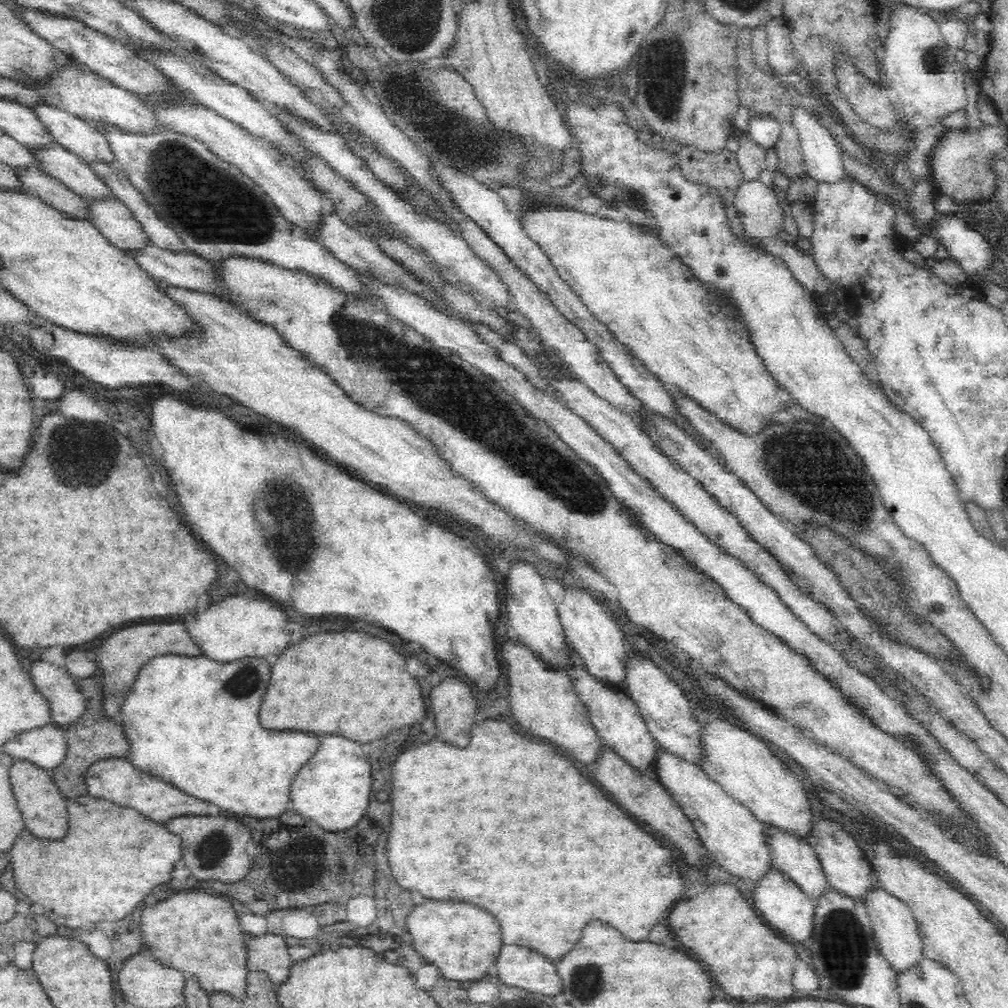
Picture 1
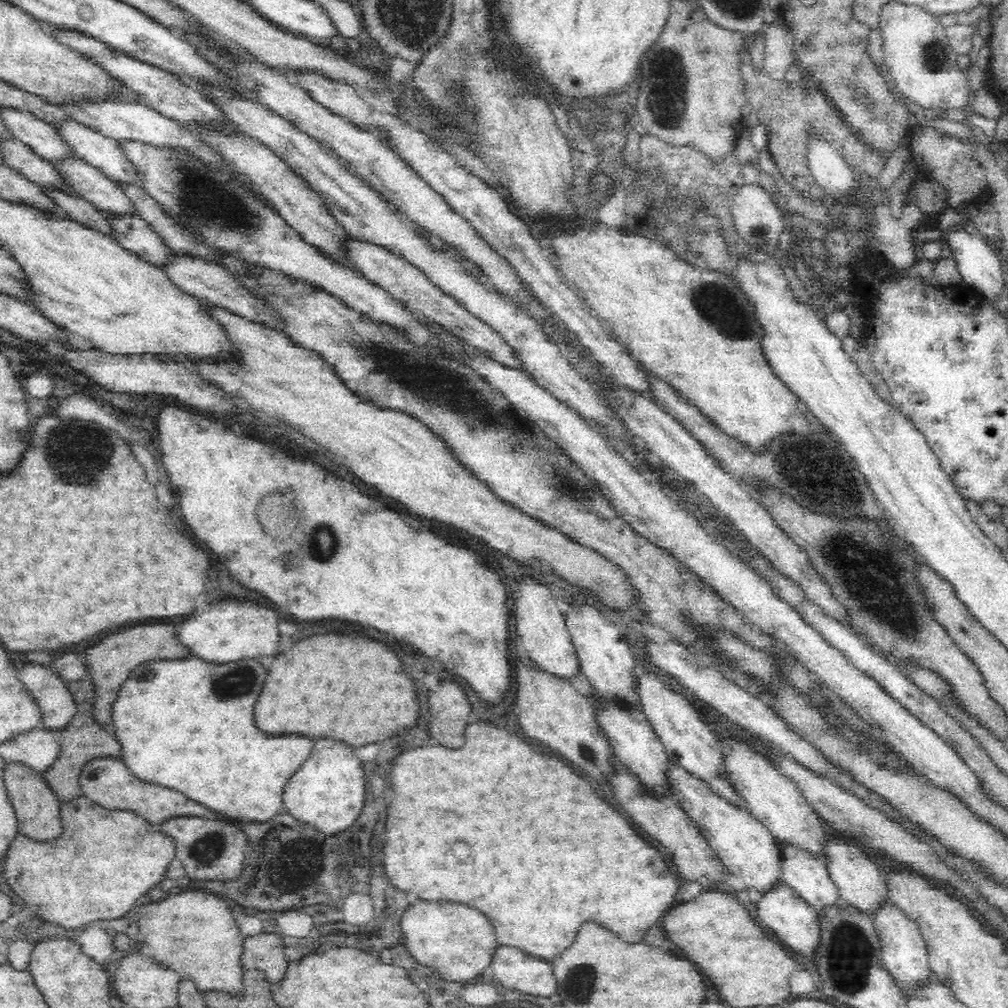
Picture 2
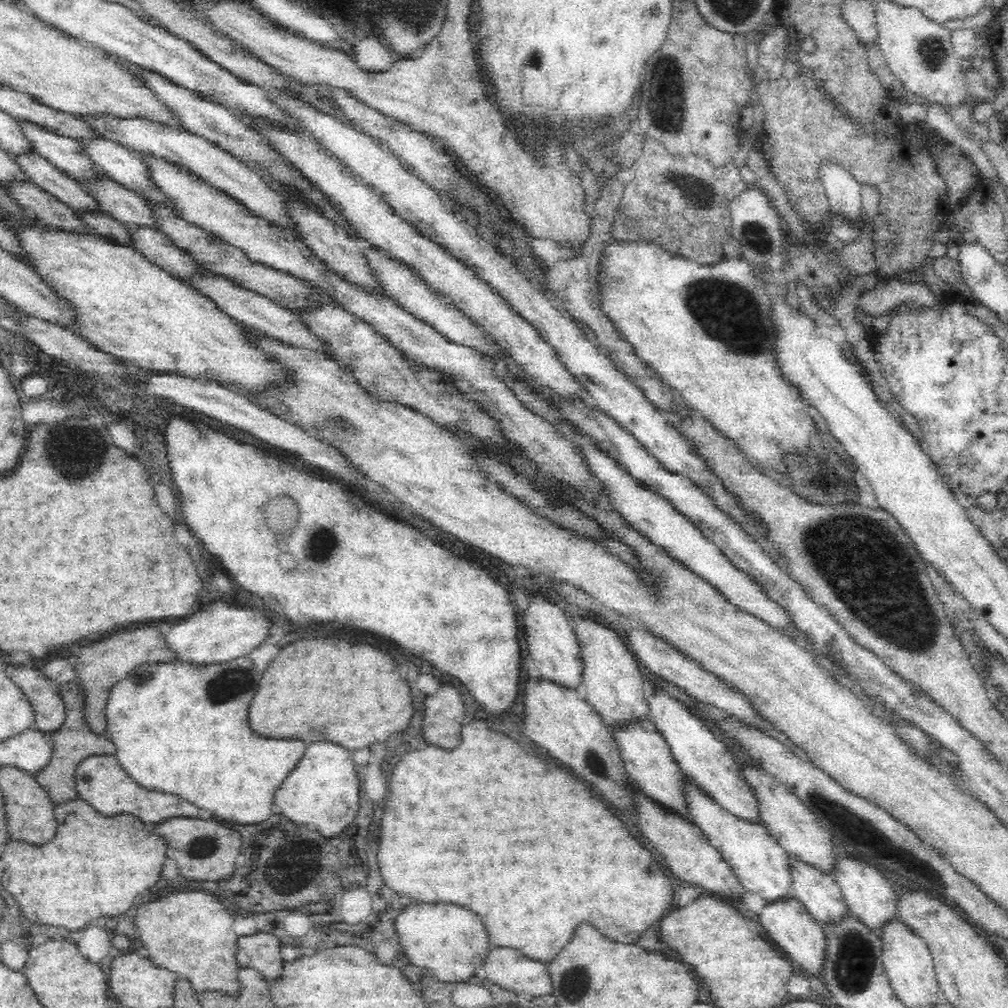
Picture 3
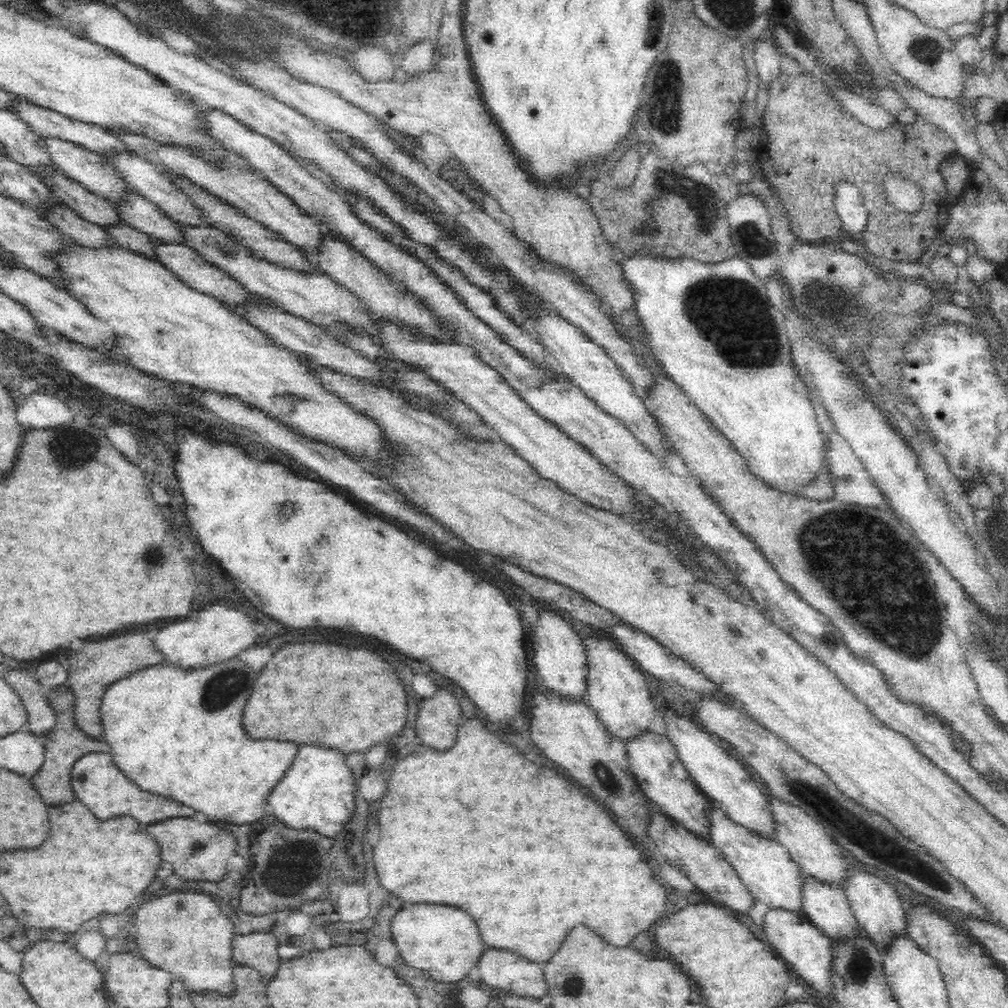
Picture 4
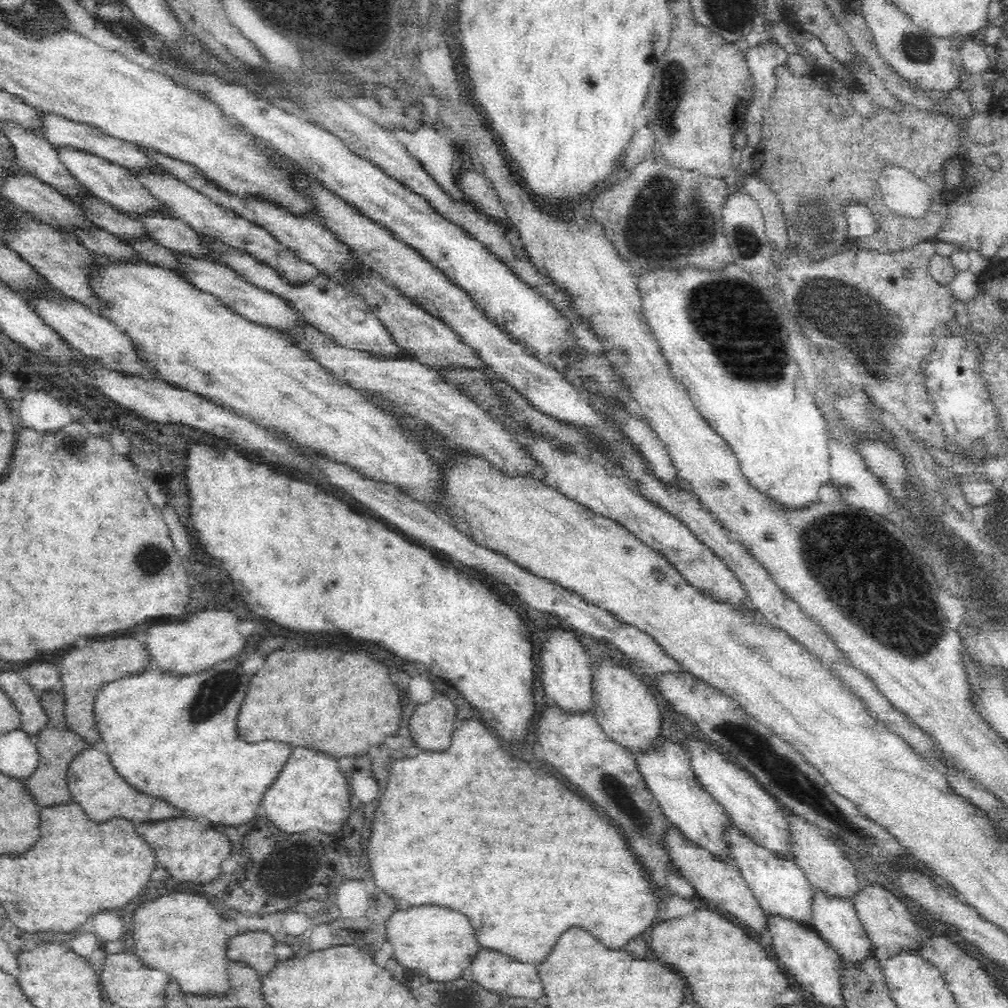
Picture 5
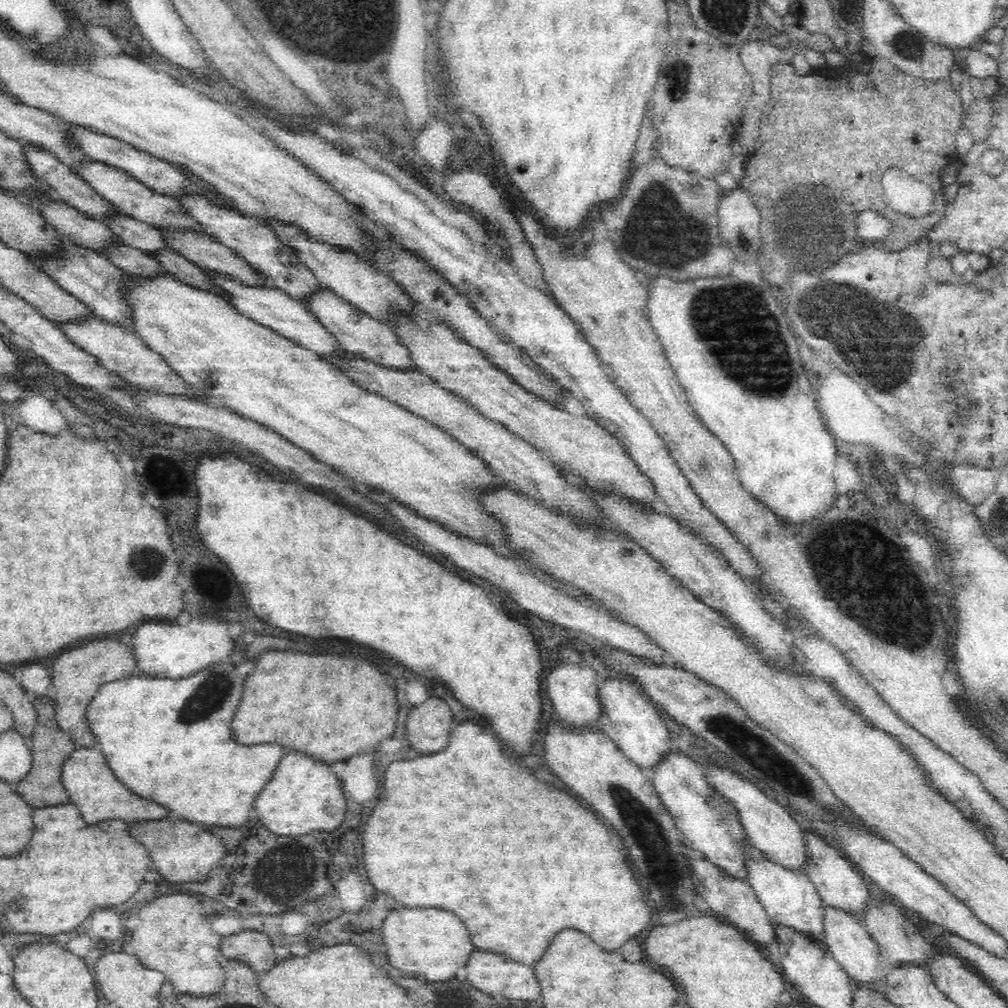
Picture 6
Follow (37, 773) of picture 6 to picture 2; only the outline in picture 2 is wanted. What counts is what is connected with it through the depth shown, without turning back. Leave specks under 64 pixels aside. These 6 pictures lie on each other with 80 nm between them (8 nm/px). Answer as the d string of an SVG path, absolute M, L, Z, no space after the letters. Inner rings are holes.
M84 678L64 683L66 691L72 697L74 703L74 714L70 722L64 727L55 731L56 743L58 743L58 752L56 758L52 760L49 768L39 772L42 781L48 785L52 795L58 802L63 803L81 795L78 784L78 770L83 766L86 760L96 756L119 756L120 745L114 738L108 728L96 727L96 723L90 718L90 702L92 702L92 687L90 682Z

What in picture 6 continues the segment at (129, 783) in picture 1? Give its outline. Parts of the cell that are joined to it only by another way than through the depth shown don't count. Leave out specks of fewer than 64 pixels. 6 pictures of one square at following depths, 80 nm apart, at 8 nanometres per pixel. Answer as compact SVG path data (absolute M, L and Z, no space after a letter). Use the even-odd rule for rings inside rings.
M96 747L75 748L60 765L60 783L66 791L69 802L74 803L86 824L94 824L104 819L120 819L130 824L142 820L156 821L167 817L166 809L150 800L146 804L142 798L128 792L126 787L114 778L104 761L104 755Z

